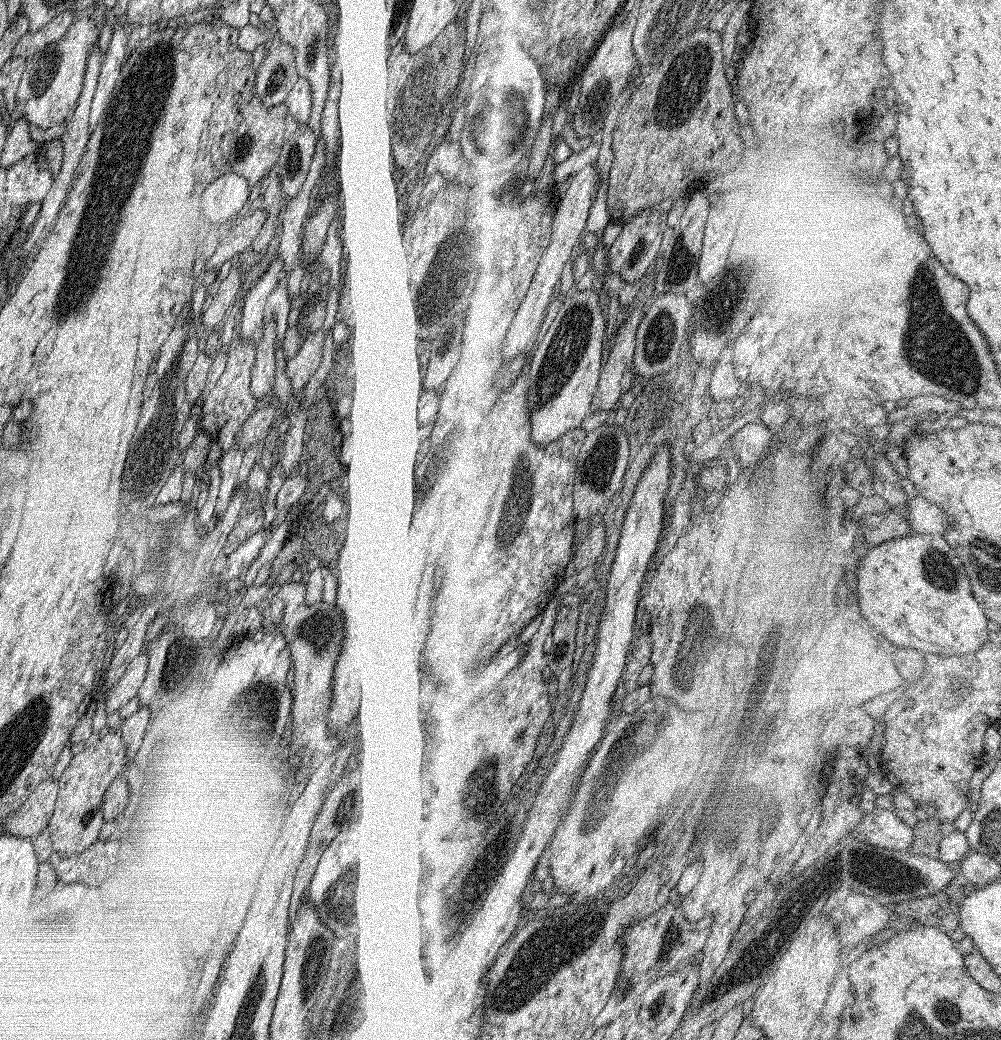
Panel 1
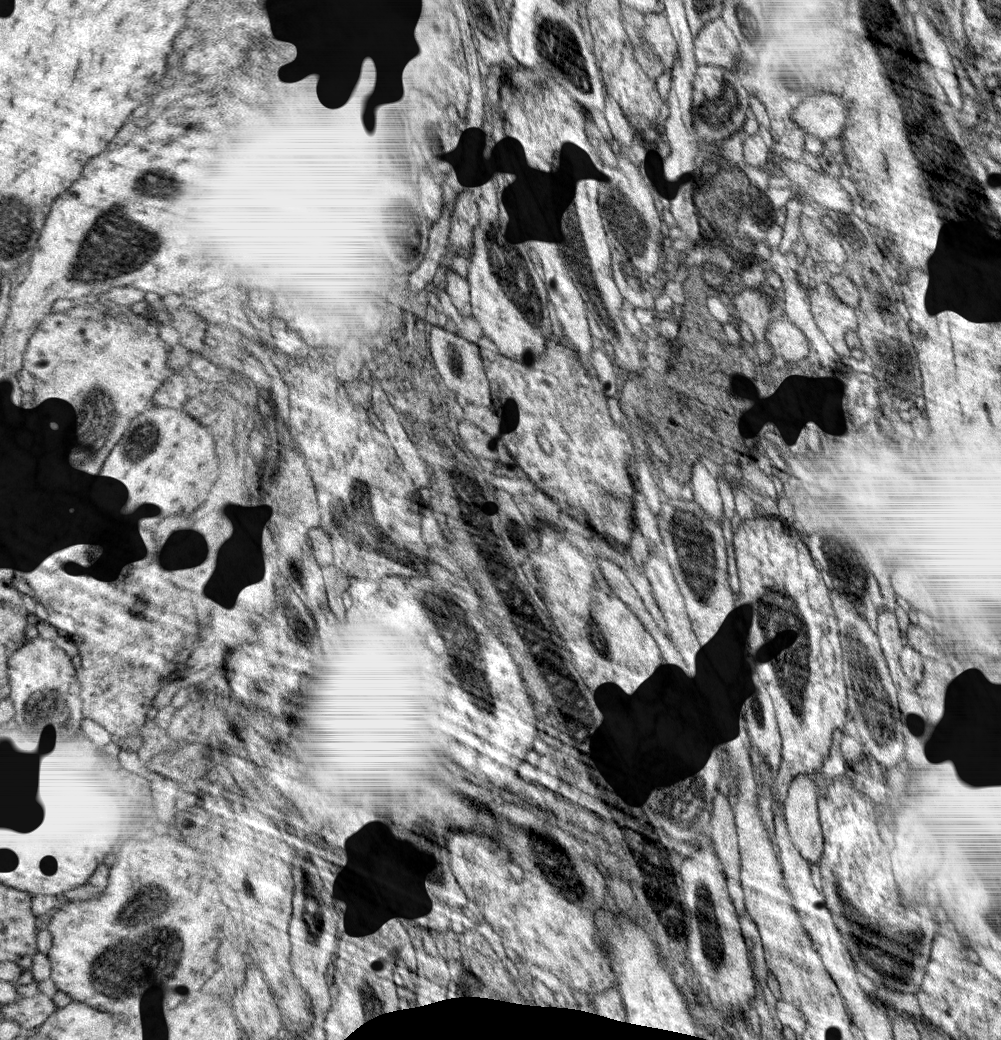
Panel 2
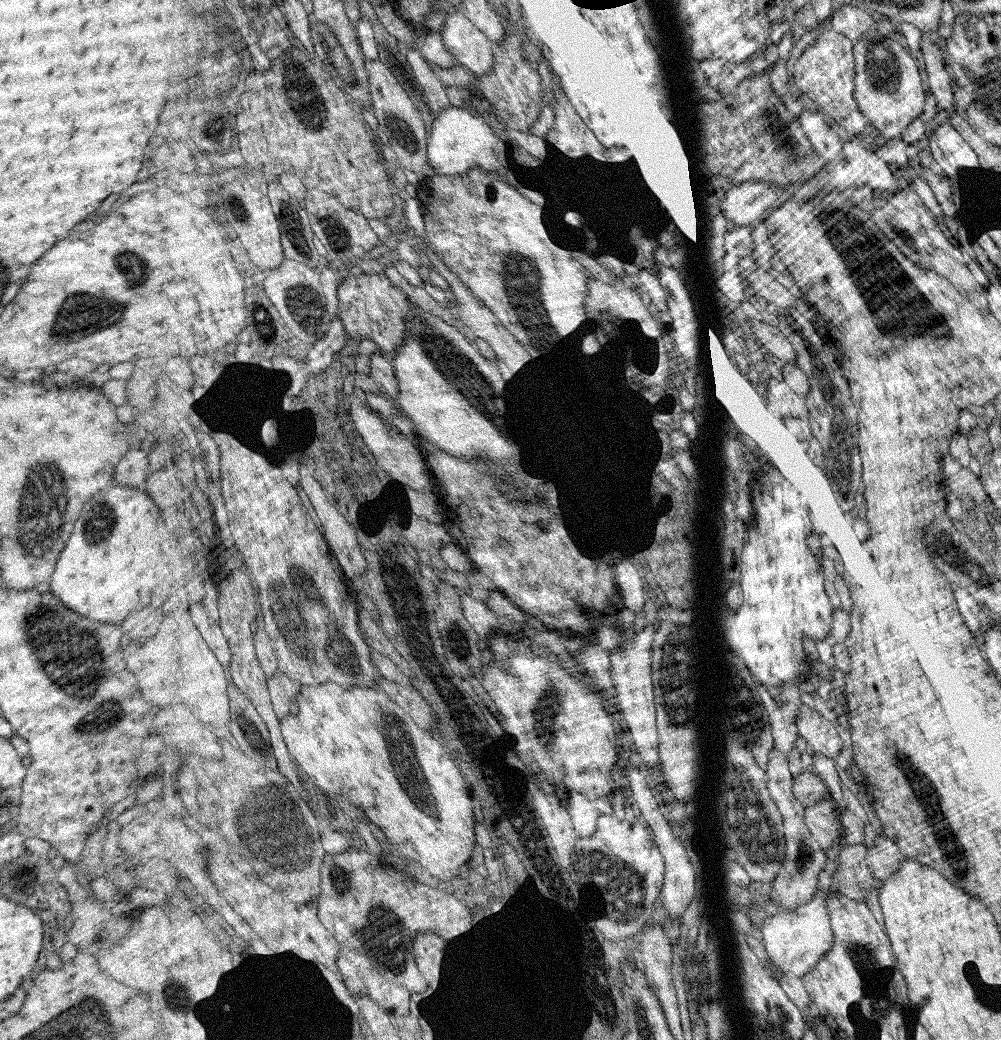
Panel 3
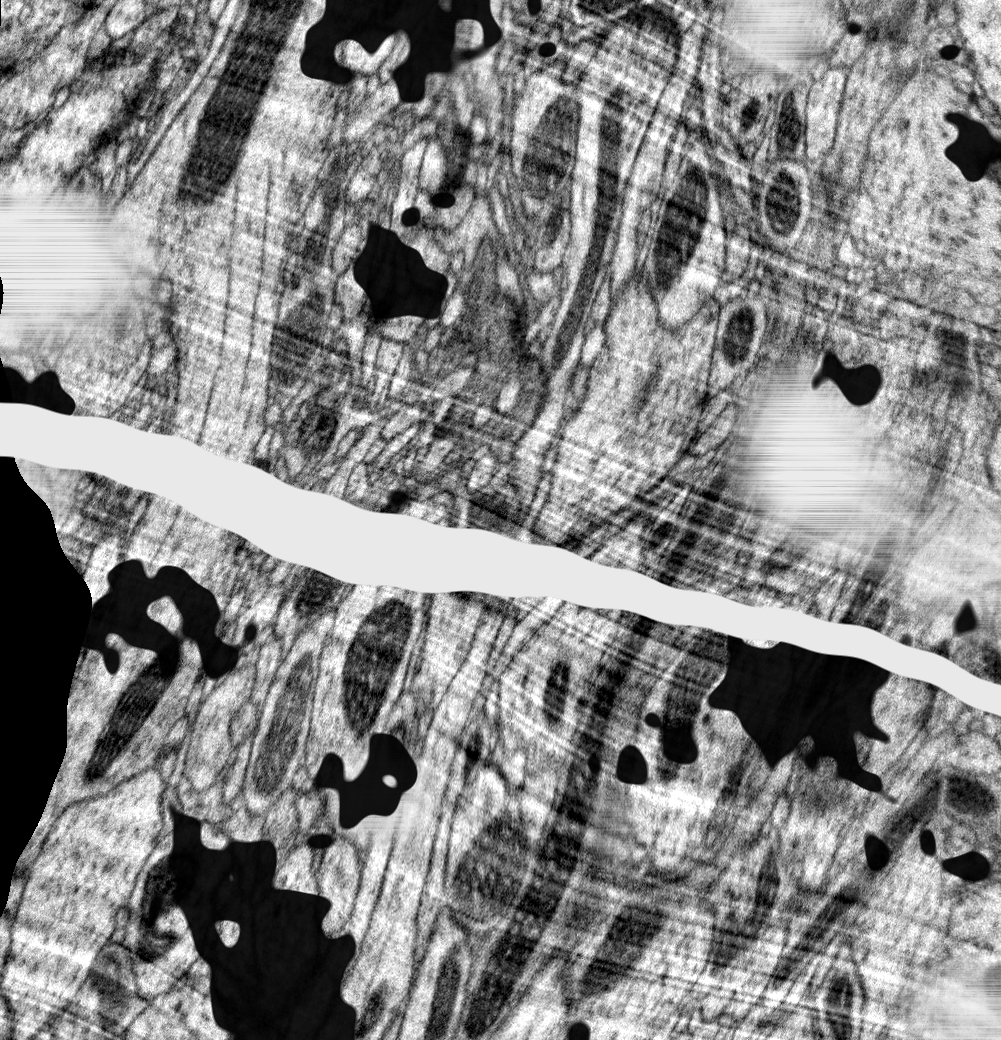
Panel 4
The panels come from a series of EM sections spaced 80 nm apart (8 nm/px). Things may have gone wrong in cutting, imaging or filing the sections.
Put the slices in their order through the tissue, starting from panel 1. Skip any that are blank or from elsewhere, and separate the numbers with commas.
1, 4, 2, 3

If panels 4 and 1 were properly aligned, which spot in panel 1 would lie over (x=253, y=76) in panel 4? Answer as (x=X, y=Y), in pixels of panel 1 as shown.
(x=114, y=211)

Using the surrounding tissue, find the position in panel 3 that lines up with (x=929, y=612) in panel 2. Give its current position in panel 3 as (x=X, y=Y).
(x=829, y=751)

